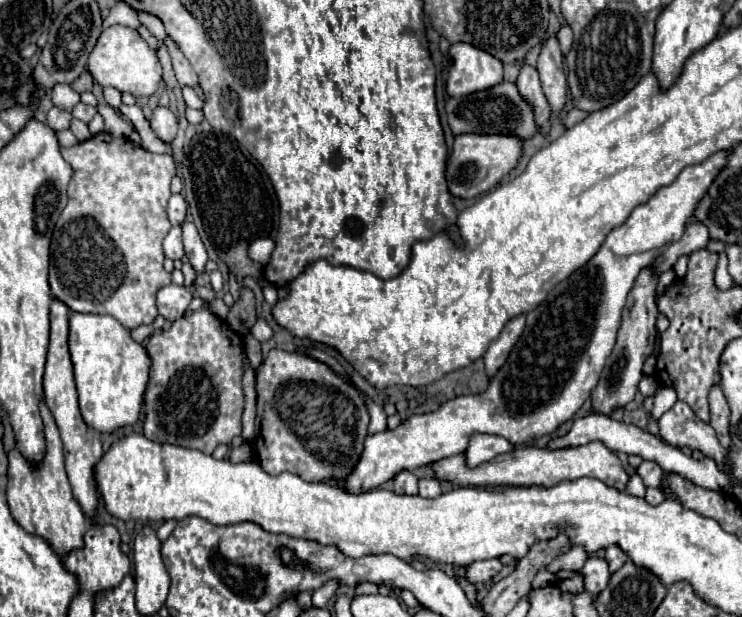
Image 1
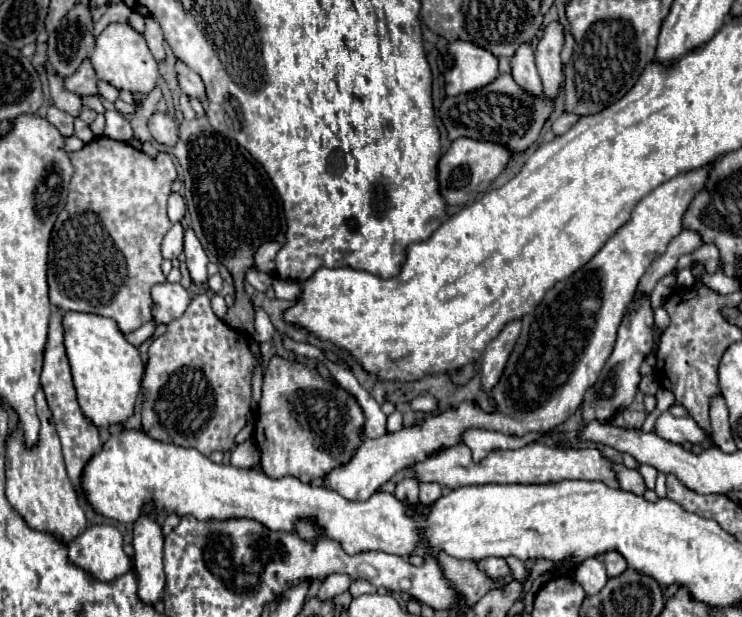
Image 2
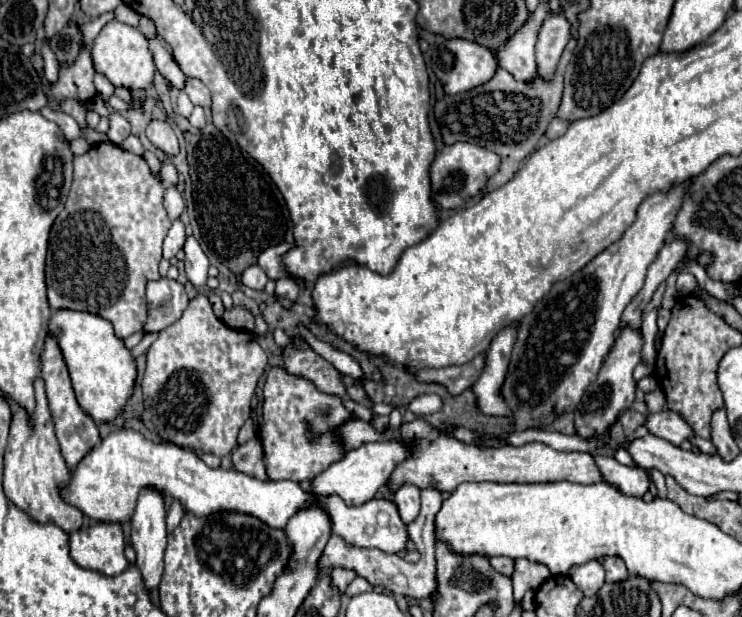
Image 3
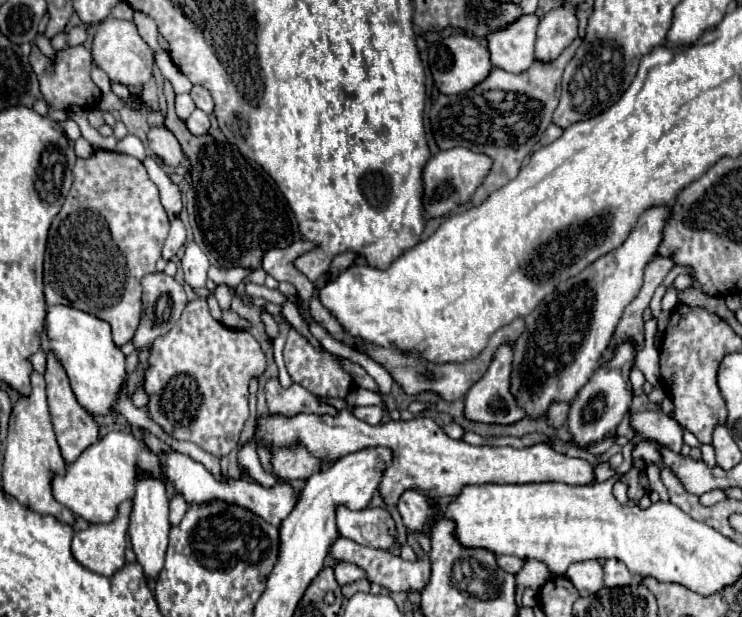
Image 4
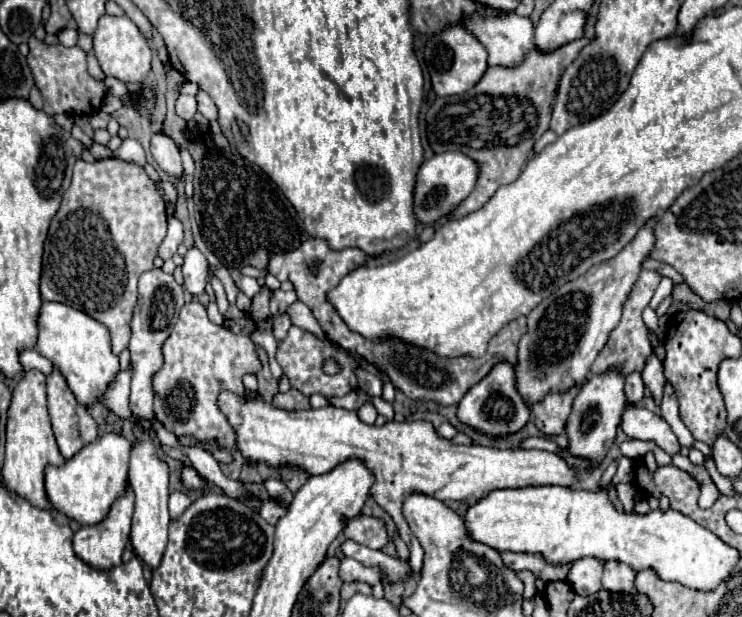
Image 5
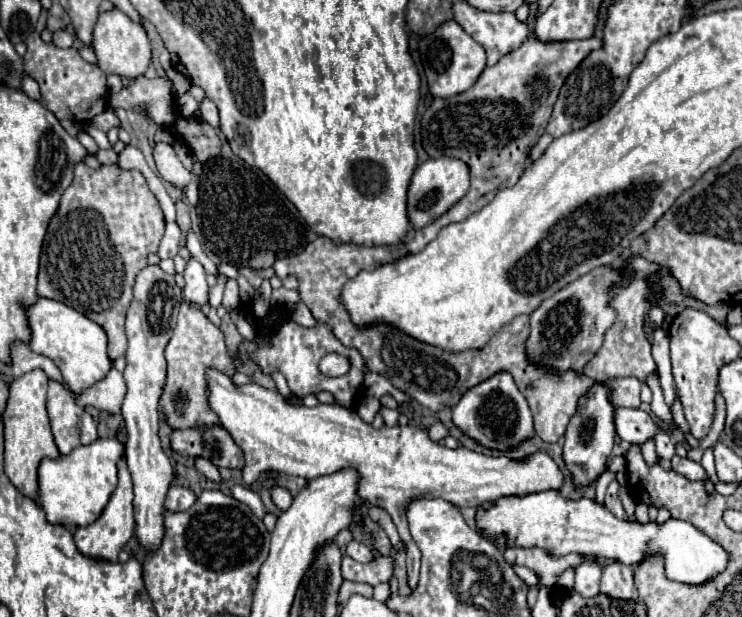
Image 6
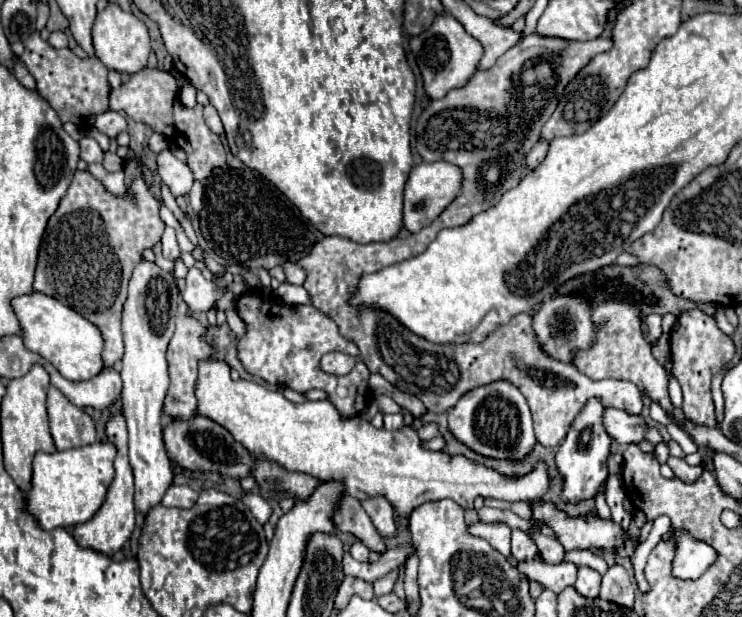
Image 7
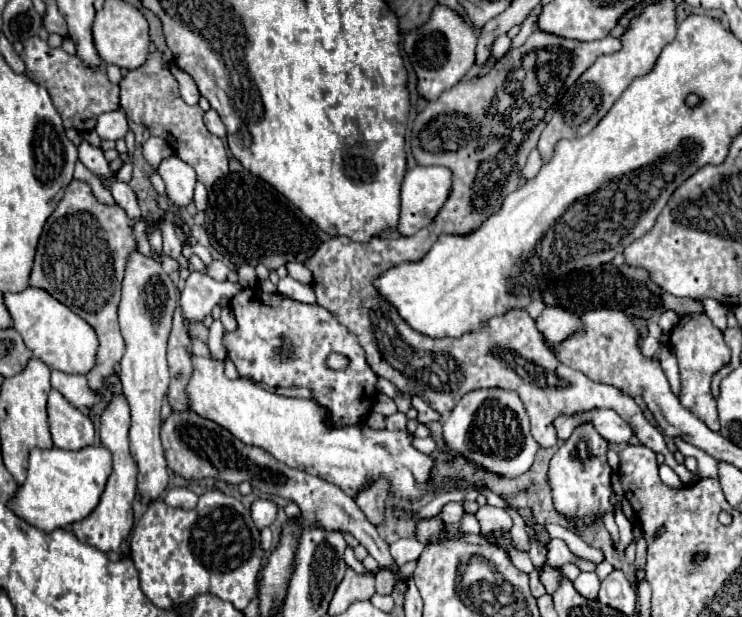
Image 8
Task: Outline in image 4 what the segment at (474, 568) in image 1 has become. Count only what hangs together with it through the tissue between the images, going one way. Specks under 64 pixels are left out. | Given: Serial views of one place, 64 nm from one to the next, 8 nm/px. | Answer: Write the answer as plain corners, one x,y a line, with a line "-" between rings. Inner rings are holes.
498,556
498,566
510,574
518,574
524,566
524,558
518,558
518,556

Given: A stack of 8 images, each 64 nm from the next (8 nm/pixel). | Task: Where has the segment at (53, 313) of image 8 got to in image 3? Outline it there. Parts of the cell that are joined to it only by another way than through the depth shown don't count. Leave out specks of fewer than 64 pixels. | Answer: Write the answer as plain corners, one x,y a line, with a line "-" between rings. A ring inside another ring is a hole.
64,308
52,314
48,332
56,336
58,348
70,372
76,400
82,410
90,414
94,422
108,422
118,416
124,410
128,398
132,396
136,380
136,362
130,350
124,348
124,342
116,338
112,324
96,314

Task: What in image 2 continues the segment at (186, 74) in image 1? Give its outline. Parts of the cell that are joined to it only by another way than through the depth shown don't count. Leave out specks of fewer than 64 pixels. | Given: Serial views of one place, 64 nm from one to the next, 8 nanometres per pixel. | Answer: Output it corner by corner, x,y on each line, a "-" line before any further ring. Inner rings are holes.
176,60
176,74
178,74
180,88
182,88
182,92
186,96
198,98
198,100
206,100
204,82
200,80
200,76
196,72
192,72
188,66
184,66
180,60

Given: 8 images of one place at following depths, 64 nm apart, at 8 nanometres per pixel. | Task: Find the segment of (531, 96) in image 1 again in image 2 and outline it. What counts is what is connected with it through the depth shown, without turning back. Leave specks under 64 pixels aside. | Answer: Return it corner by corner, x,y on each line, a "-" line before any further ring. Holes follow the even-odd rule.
520,44
516,52
510,56
510,70
514,80
530,94
542,96
542,82
534,64
534,50
532,44

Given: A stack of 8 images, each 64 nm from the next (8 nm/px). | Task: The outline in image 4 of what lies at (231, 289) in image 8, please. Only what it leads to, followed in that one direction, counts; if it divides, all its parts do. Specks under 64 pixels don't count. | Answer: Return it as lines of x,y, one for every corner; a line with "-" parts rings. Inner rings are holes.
190,242
186,244
186,254
182,256
182,270
184,270
184,278
186,278
186,284
192,288
192,290
198,290
198,288
204,288
206,286
206,272
208,272
208,258
206,254
198,248
196,242

